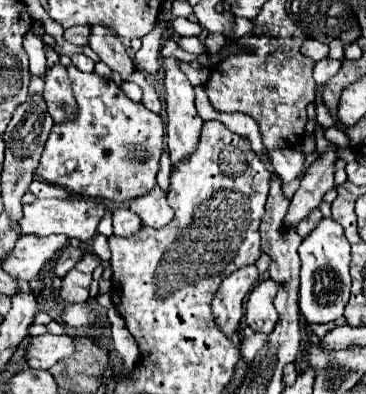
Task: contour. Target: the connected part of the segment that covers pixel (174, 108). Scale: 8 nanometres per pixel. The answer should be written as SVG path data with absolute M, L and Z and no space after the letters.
M174 57L164 59L162 67L166 69L166 79L164 79L164 85L166 85L166 141L168 141L172 165L178 167L186 157L190 157L196 151L204 121L198 115L196 105L194 105L194 87L186 79L186 75L178 69L178 59L174 59Z

